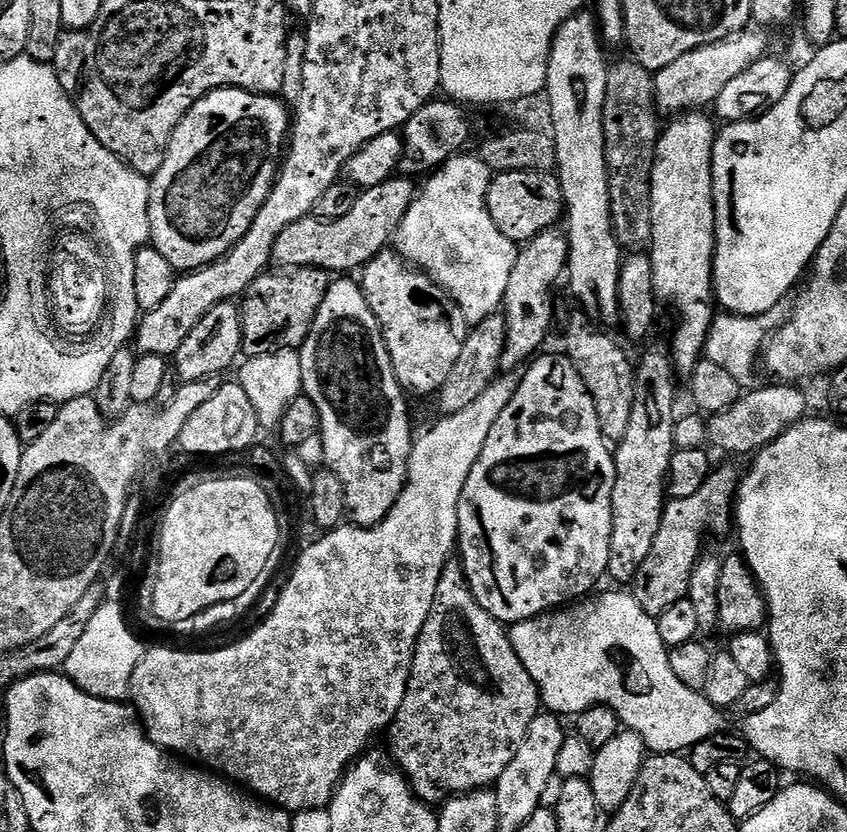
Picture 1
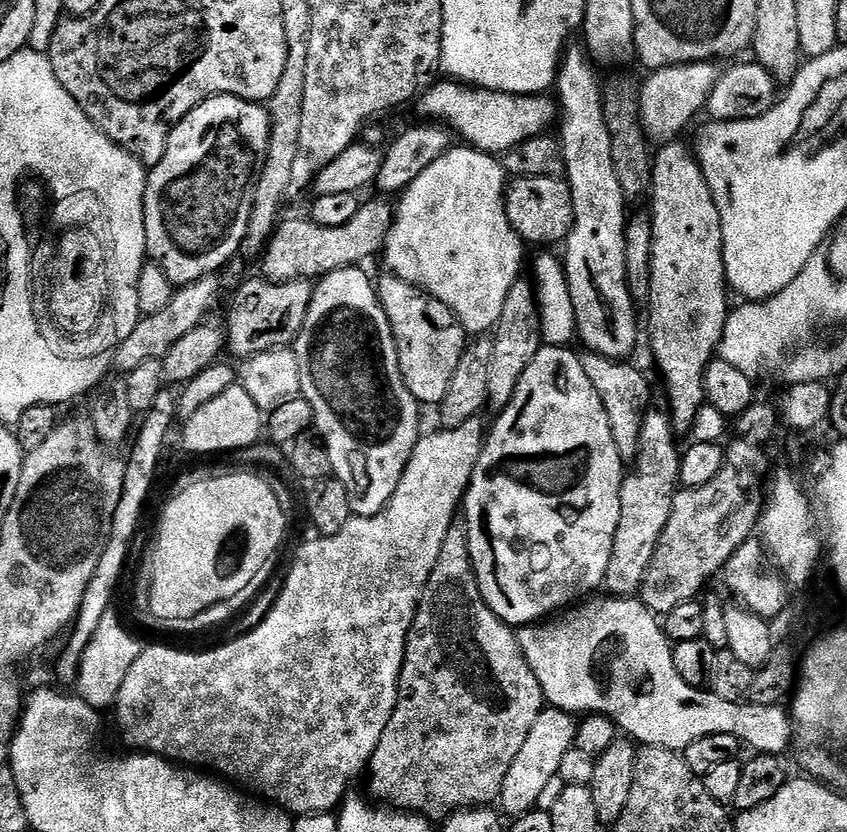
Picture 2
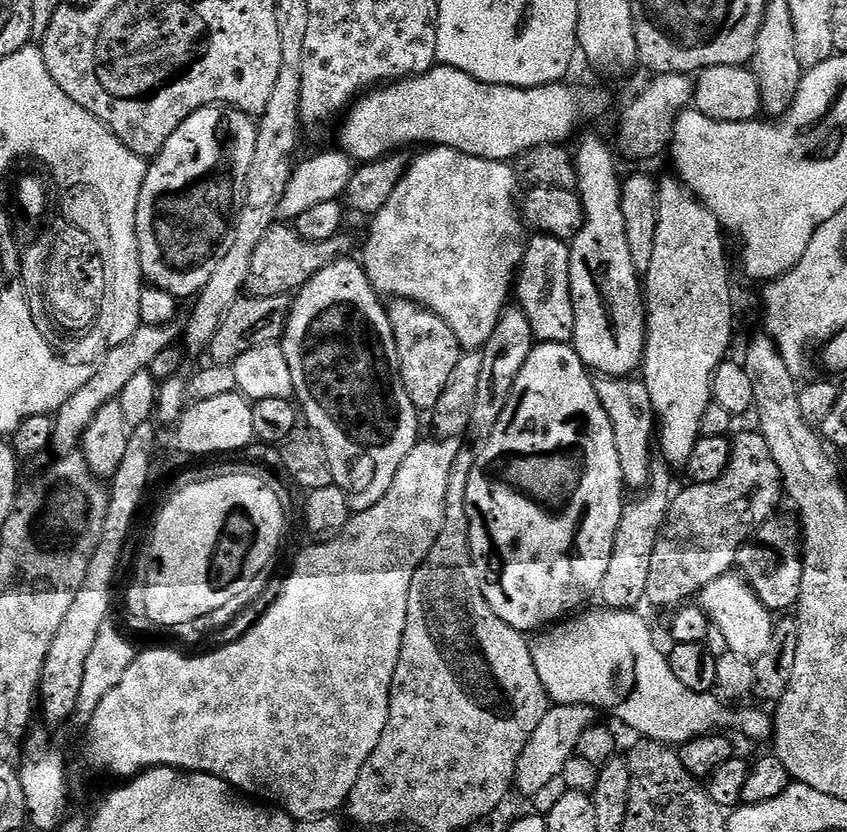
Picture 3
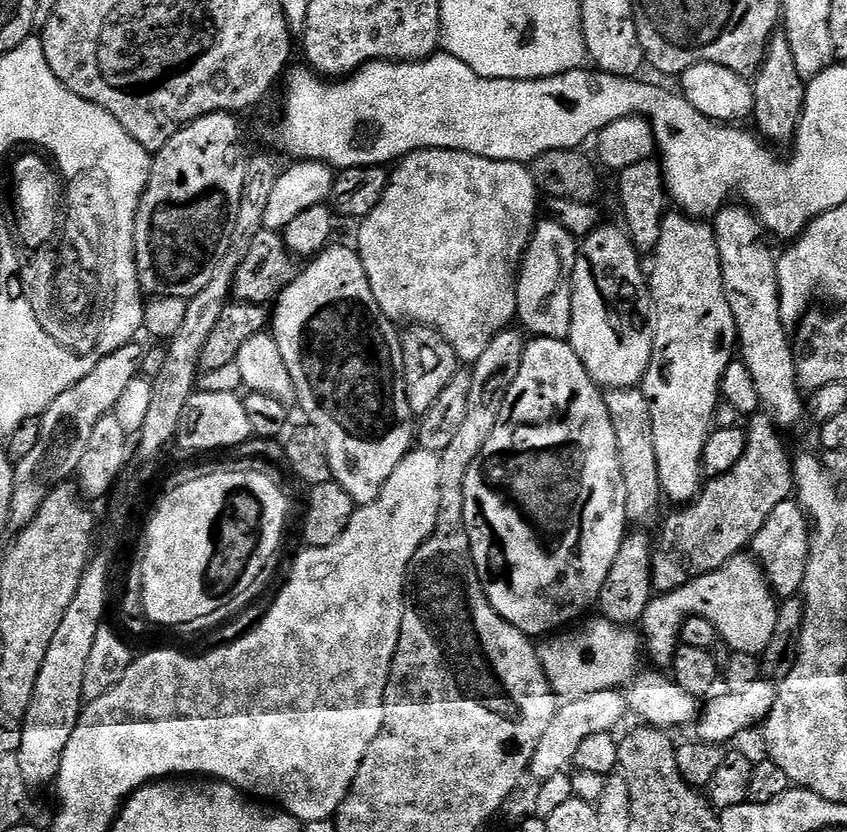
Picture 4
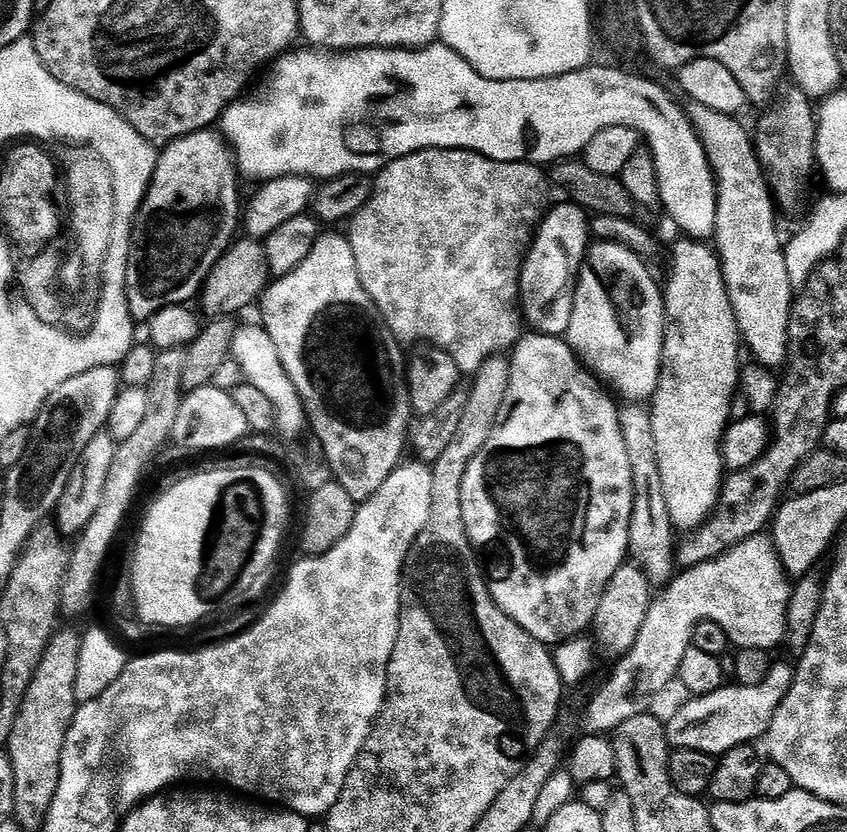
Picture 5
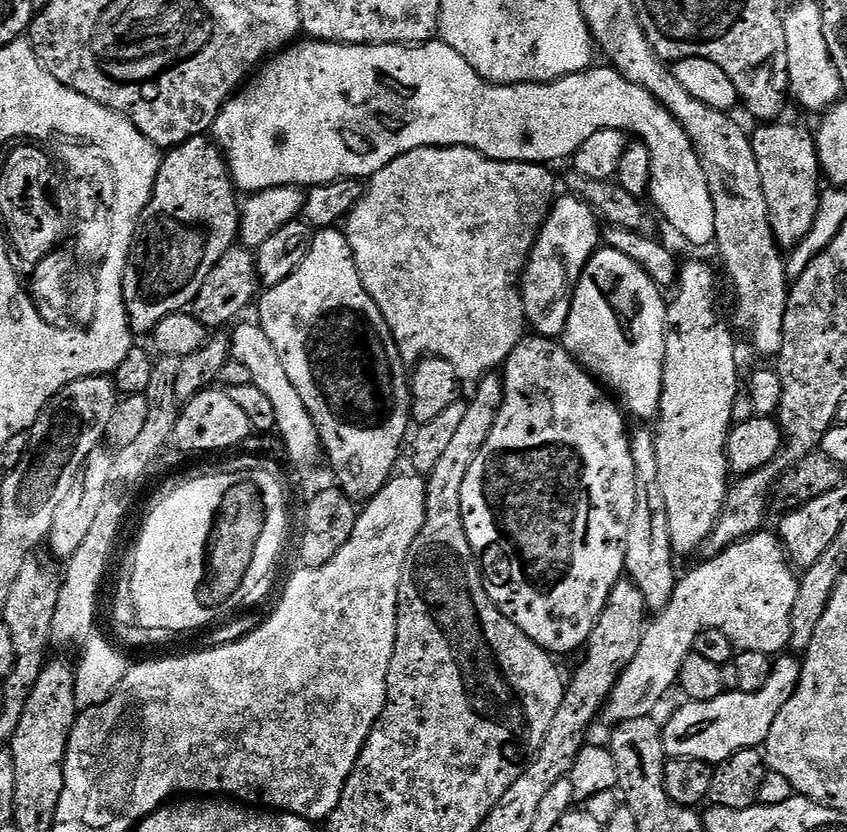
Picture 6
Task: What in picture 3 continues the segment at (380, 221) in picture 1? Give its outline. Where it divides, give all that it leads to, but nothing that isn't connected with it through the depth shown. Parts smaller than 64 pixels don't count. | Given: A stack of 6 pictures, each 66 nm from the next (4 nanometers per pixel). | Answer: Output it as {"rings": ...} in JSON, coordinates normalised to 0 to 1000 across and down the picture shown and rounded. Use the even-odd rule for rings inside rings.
{"rings":[[[327,267],[319,276],[314,276],[314,286],[305,291],[305,300],[300,300],[300,310],[295,310],[295,329],[293,331],[292,350],[300,356],[340,356],[359,345],[375,325],[392,317],[407,306],[411,298],[410,282],[403,281],[383,291],[366,291],[351,281],[348,273],[340,267]]]}

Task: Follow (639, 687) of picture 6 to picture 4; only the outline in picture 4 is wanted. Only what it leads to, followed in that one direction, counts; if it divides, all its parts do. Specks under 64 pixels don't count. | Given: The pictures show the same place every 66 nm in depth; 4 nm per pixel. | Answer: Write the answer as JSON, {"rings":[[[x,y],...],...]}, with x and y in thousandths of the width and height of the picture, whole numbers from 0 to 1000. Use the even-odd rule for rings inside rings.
{"rings":[[[887,667],[868,668],[848,685],[821,692],[810,704],[795,712],[771,715],[758,746],[758,779],[774,798],[792,799],[793,787],[803,774],[803,754],[817,740],[843,748],[845,763],[861,774],[864,784],[896,790],[909,776],[916,756],[917,718],[907,702],[901,683]],[[732,829],[702,832],[692,837],[681,837],[662,845],[654,858],[654,868],[640,882],[635,892],[635,901],[630,901],[630,911],[626,924],[627,936],[641,940],[654,935],[654,930],[667,927],[674,919],[678,906],[682,906],[682,897],[698,887],[700,882],[726,881],[727,874],[737,865],[737,859],[743,859],[744,846],[738,833]]]}

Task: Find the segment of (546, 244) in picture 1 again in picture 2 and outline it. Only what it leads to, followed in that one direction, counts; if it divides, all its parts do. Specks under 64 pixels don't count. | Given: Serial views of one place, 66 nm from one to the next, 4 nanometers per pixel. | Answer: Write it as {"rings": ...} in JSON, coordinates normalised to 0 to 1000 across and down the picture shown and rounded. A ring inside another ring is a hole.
{"rings":[[[609,335],[602,344],[602,353],[597,353],[597,368],[593,368],[593,382],[588,382],[580,410],[579,445],[574,458],[575,489],[582,490],[582,496],[589,498],[602,483],[621,440],[626,440],[630,425],[635,425],[640,416],[638,370],[633,367],[633,349],[622,335]]]}

